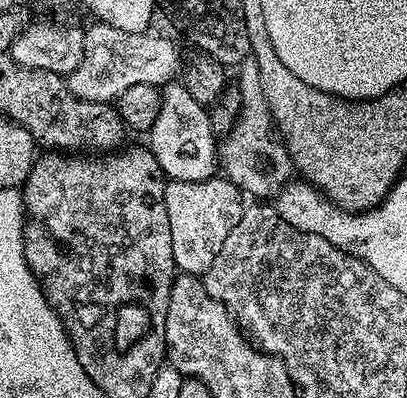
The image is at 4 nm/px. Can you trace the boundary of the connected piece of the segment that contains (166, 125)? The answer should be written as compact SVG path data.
M184 82L162 86L161 105L155 123L147 132L148 148L165 175L174 181L197 182L216 176L219 169L219 145L211 129L210 112L188 94Z

